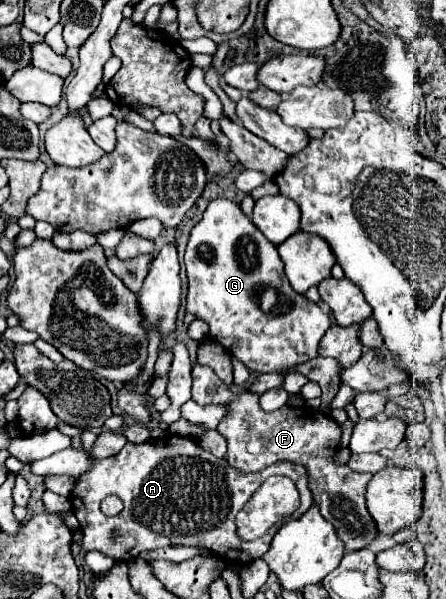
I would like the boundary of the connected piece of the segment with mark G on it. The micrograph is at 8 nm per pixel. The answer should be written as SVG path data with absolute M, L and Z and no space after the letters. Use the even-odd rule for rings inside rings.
M215 198L209 202L207 210L203 212L201 222L197 222L189 234L189 242L185 248L185 270L187 270L187 302L185 310L195 314L197 318L209 324L209 338L219 342L227 348L235 358L239 358L251 372L279 372L287 366L295 366L303 360L317 358L319 340L329 330L331 322L329 316L305 296L297 292L289 292L293 296L291 310L285 314L265 314L257 306L257 292L263 288L283 288L285 274L283 262L277 254L277 248L263 236L263 232L243 214L239 204L227 198ZM205 254L211 254L213 260L205 260Z

